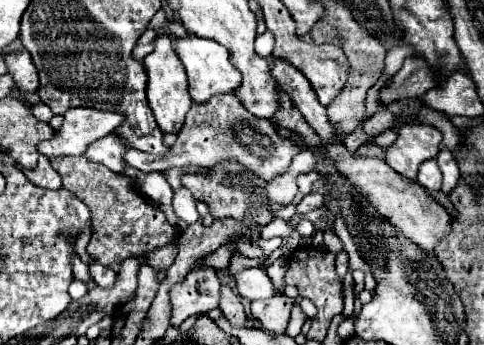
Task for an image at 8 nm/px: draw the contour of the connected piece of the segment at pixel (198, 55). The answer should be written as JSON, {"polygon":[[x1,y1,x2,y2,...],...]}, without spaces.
{"polygon":[[190,35,188,39,178,39,176,41,176,53,178,53,178,57,184,63,184,69,188,73,190,97,198,105,206,103,214,95,234,93,238,89,238,85,242,83,240,73,228,61,228,51,220,43,216,43,212,39,202,39,202,37,196,37,196,35]]}

